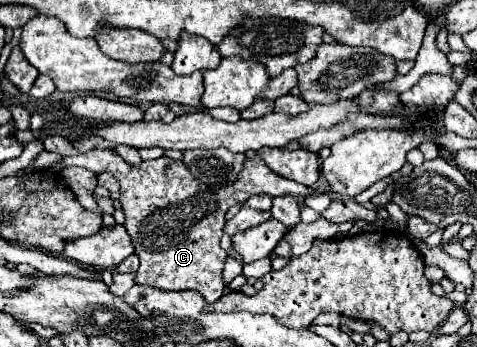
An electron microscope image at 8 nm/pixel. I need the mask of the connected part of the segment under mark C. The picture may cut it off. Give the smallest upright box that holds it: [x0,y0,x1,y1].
[61,150,313,304]

